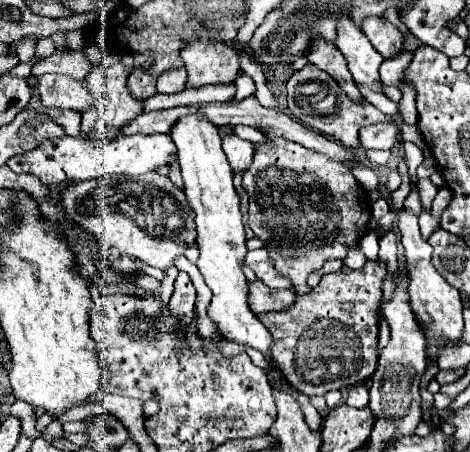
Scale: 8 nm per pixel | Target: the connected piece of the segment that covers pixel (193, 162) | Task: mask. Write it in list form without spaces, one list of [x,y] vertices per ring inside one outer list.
[[[188,115],[188,117],[182,117],[172,127],[170,137],[178,149],[186,199],[190,203],[190,209],[196,213],[196,229],[198,229],[196,243],[200,251],[200,259],[196,267],[202,271],[204,281],[212,291],[208,317],[216,323],[222,339],[234,341],[234,343],[246,343],[252,349],[258,349],[268,363],[268,377],[274,381],[274,387],[282,393],[292,395],[300,403],[304,421],[312,429],[320,429],[320,421],[322,421],[320,413],[310,405],[310,399],[306,395],[298,393],[288,385],[282,371],[272,361],[270,349],[274,345],[274,337],[248,305],[248,281],[242,271],[242,261],[248,249],[246,249],[244,223],[240,213],[240,197],[232,185],[232,167],[222,151],[222,139],[218,135],[218,129],[202,115]]]

